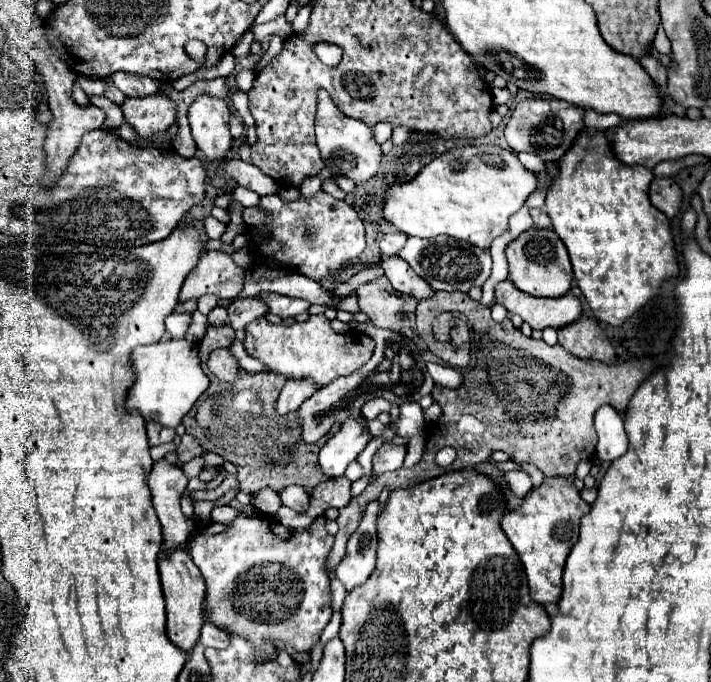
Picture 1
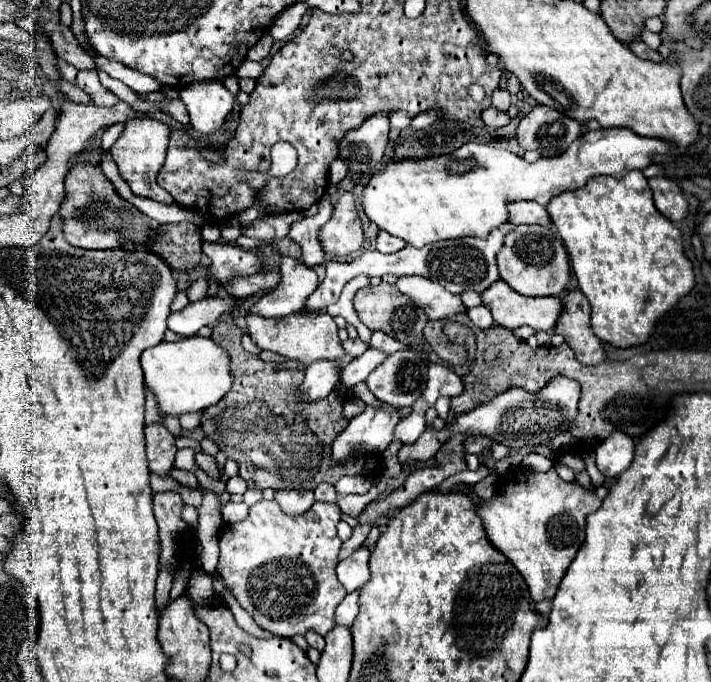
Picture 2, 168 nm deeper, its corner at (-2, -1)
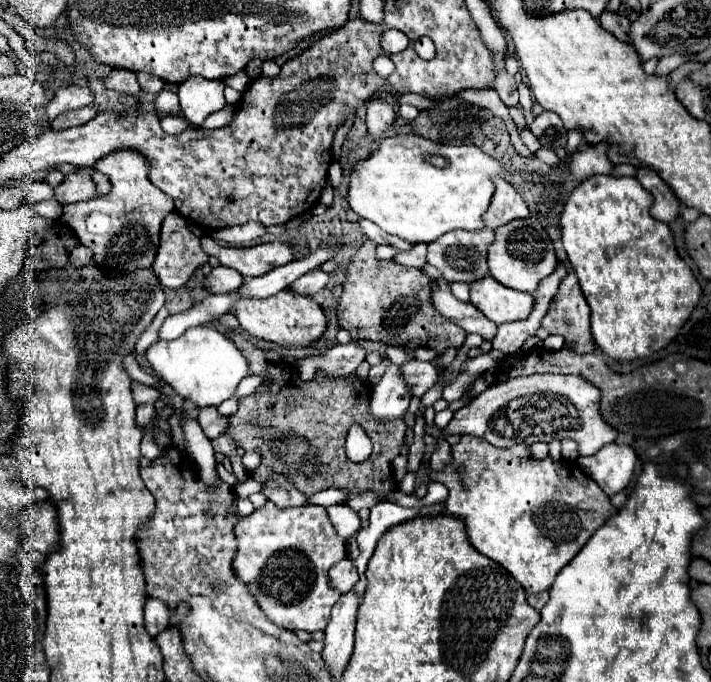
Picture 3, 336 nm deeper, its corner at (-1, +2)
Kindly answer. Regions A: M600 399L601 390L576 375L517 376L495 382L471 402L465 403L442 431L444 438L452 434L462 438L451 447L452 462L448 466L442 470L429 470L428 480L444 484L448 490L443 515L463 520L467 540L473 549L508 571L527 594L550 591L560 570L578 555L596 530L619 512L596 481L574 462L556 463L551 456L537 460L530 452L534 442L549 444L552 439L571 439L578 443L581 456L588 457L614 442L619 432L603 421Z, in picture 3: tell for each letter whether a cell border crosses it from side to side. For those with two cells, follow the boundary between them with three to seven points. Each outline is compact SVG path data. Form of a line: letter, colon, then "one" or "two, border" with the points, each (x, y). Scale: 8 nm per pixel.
A: two, border (461, 435), (469, 433), (483, 437), (491, 445), (500, 448), (518, 443), (529, 446)

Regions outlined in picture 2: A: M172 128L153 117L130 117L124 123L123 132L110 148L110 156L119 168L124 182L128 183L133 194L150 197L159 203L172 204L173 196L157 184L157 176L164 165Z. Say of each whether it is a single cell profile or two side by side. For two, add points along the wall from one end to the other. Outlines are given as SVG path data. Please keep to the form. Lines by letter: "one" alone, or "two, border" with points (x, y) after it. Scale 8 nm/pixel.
A: one

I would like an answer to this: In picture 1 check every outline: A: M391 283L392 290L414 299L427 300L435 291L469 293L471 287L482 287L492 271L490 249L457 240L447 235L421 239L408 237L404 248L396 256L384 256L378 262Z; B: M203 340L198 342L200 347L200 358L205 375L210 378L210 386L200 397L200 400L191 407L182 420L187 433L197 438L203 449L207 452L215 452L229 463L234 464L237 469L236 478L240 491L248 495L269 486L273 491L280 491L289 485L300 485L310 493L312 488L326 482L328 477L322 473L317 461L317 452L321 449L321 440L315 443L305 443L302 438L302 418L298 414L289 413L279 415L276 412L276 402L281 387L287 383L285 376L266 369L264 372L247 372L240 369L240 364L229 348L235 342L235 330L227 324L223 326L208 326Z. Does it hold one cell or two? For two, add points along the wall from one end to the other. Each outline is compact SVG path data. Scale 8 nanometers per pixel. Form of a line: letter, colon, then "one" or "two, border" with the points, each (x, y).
A: two, border (397, 257), (401, 257), (435, 290)
B: two, border (228, 349), (214, 350), (205, 362), (208, 369), (225, 382), (232, 382), (240, 369)

